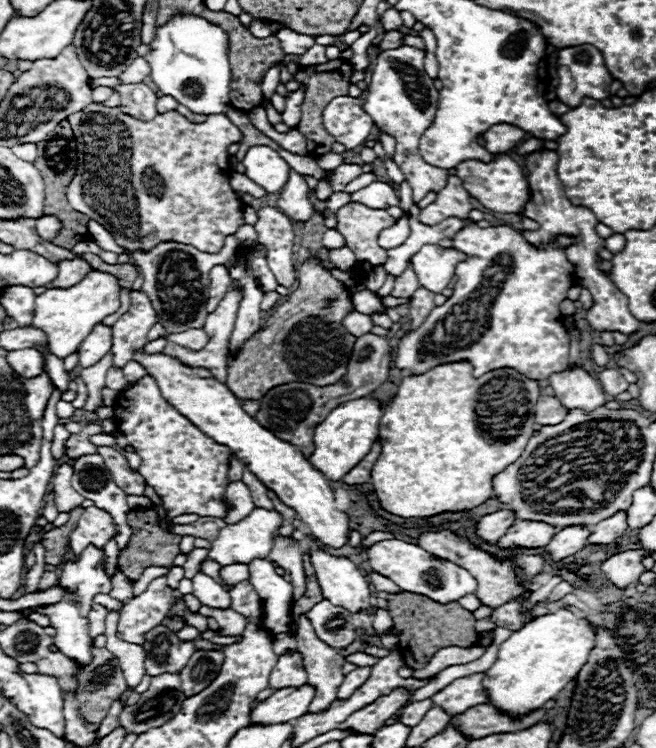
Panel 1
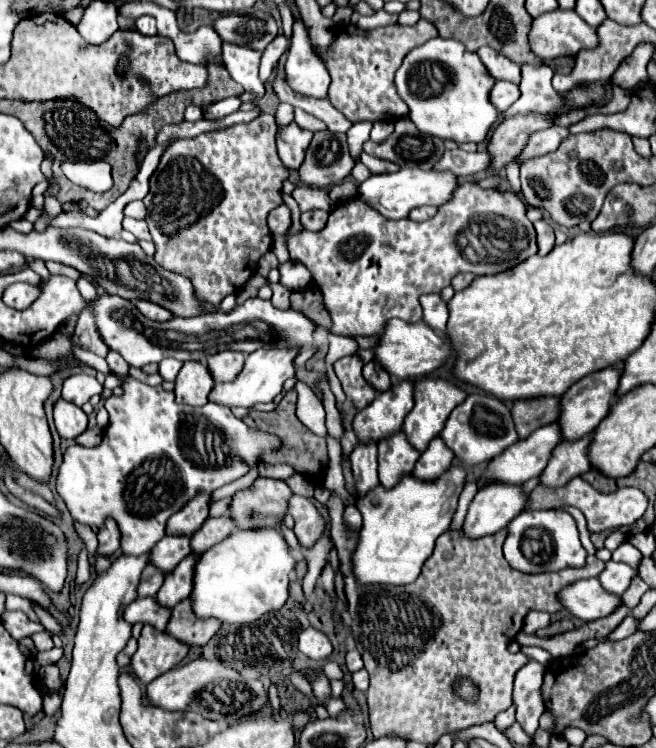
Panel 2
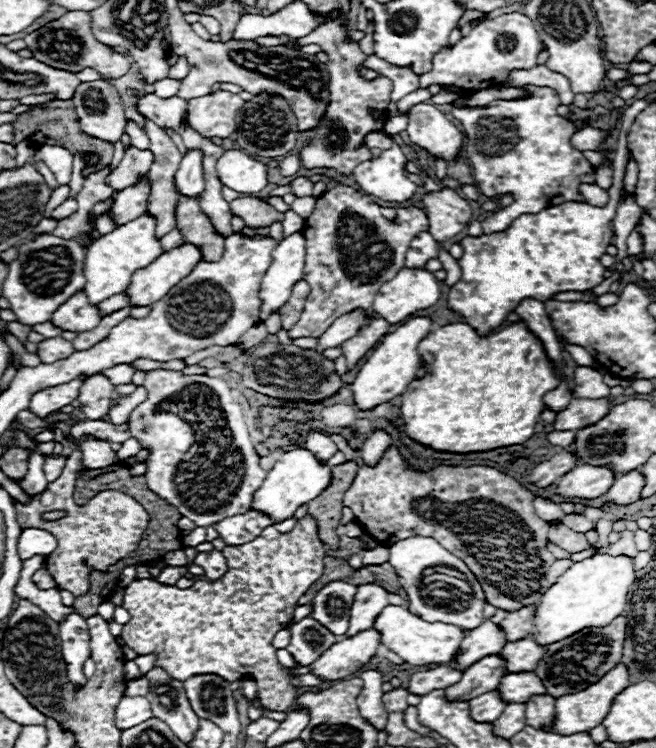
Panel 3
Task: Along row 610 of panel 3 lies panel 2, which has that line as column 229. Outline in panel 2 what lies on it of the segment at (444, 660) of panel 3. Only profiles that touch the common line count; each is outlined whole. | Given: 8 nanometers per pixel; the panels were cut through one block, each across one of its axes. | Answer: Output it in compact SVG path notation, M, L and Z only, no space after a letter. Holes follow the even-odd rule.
M270 348L270 350L256 350L246 356L246 364L242 372L232 380L232 384L216 384L208 396L210 402L234 408L234 406L244 406L246 410L252 410L256 404L266 404L272 402L280 392L282 384L294 376L294 356L298 350L288 350L288 348Z

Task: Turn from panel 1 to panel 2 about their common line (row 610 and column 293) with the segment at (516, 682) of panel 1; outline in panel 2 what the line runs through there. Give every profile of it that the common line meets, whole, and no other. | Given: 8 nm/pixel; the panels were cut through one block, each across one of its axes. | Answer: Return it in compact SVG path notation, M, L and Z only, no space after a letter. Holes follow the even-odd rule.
M252 528L252 532L248 532L248 530L236 530L236 532L232 532L228 538L224 538L220 544L214 544L210 550L206 550L202 556L200 556L200 560L198 560L198 564L196 564L196 574L194 574L194 590L192 590L192 608L194 608L194 612L196 612L196 616L200 616L200 618L218 618L218 620L222 620L222 622L230 622L230 624L248 624L248 622L254 622L254 620L258 620L260 616L264 616L266 612L272 612L272 610L280 610L282 606L284 606L284 602L286 602L286 598L288 598L288 584L290 584L290 574L294 572L294 568L296 568L296 558L292 556L292 552L290 552L290 546L288 546L288 542L286 542L286 538L282 536L282 532L278 530L278 528Z

